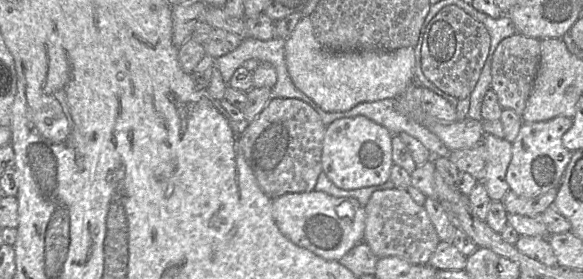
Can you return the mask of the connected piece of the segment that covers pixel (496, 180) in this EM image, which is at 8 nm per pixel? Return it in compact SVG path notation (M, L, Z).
M485 133L481 144L486 150L486 174L482 182L491 201L503 200L510 187L506 173L512 158L512 143Z

